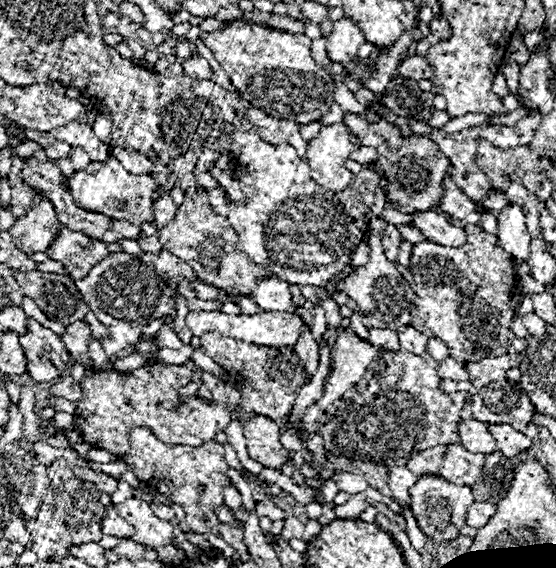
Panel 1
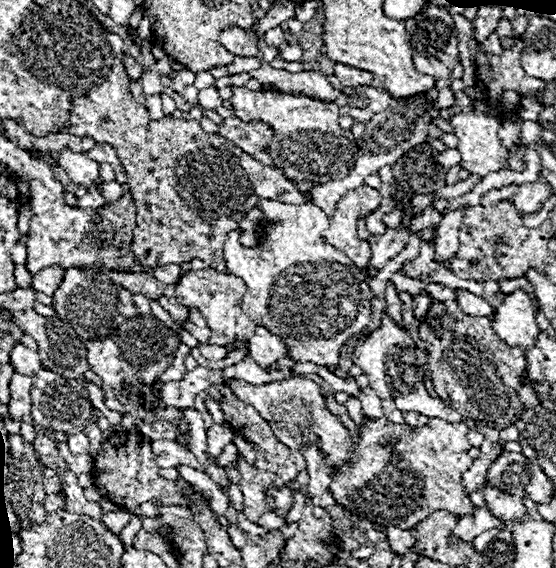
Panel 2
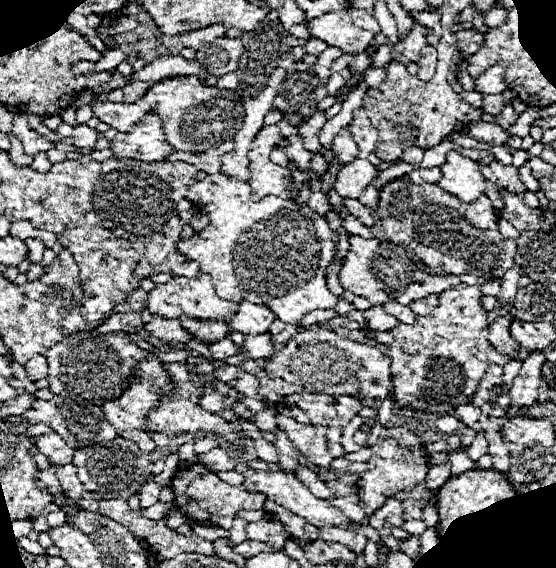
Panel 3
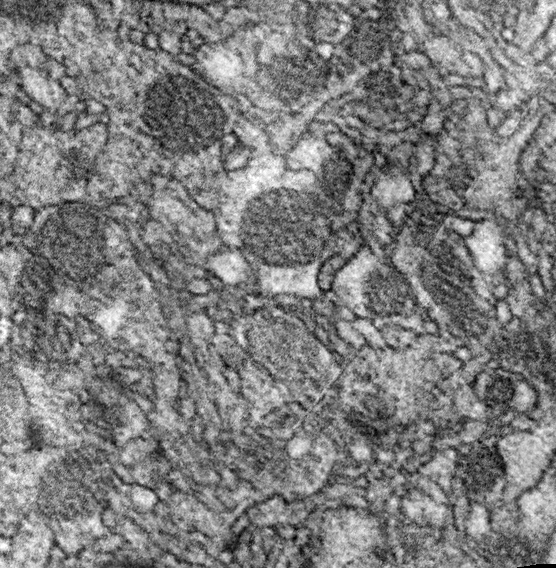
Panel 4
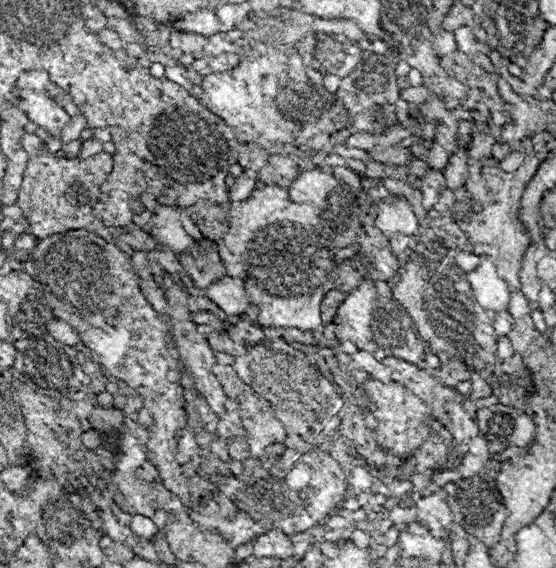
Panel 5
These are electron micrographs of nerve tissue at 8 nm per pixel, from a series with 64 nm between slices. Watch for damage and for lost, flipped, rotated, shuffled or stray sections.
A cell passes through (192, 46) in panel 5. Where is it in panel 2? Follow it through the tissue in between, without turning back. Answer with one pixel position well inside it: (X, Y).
(307, 144)

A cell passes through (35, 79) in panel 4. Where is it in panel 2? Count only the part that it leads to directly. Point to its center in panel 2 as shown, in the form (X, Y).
(79, 167)

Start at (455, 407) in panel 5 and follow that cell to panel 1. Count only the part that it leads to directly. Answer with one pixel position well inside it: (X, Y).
(512, 443)

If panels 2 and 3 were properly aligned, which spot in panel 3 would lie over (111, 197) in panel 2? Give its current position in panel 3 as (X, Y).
(50, 265)

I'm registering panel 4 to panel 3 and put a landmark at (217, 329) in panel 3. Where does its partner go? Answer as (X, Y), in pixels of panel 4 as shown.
(200, 265)

